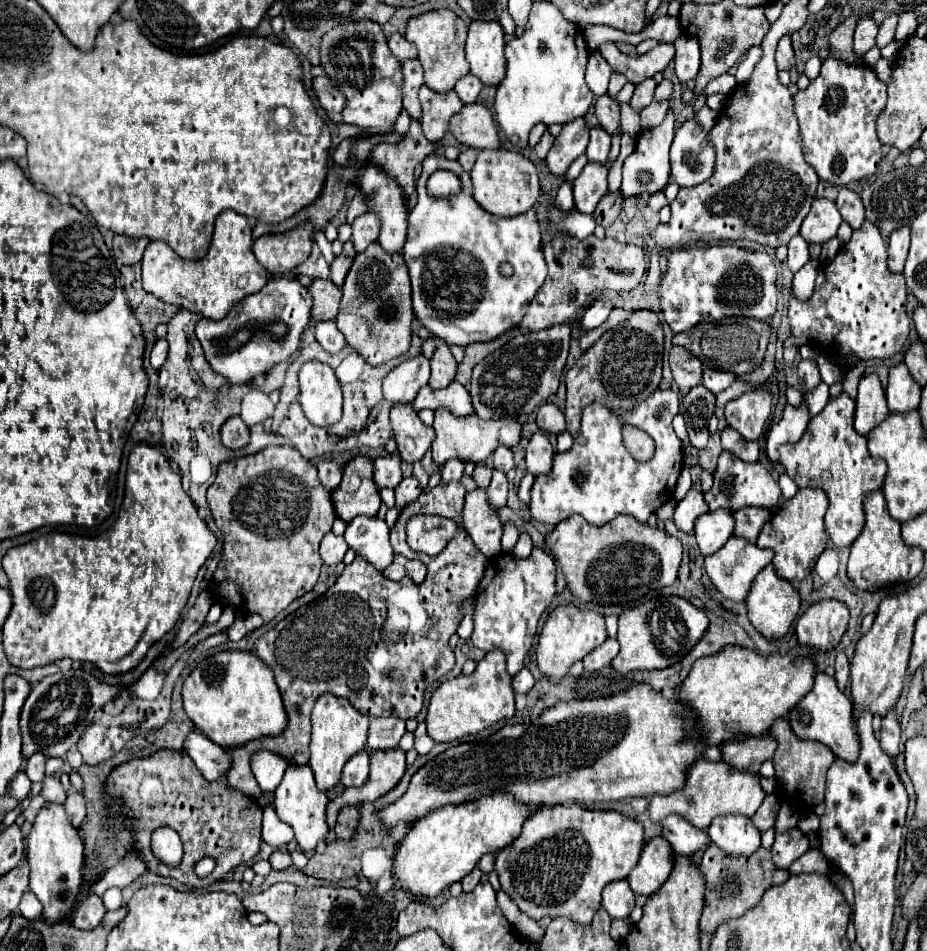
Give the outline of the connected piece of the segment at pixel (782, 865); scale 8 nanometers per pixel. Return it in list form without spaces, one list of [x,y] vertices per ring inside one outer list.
[[[791,829],[775,835],[775,843],[771,847],[773,863],[779,869],[789,869],[789,865],[809,851],[809,839],[799,829]]]

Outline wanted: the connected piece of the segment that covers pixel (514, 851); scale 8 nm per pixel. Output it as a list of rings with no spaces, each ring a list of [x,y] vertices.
[[[577,803],[555,807],[539,807],[525,821],[519,837],[497,853],[495,871],[499,873],[501,889],[517,903],[517,907],[539,921],[541,917],[569,917],[581,925],[589,925],[601,907],[601,891],[613,881],[627,879],[627,873],[637,865],[645,847],[643,825],[617,811],[589,811]]]

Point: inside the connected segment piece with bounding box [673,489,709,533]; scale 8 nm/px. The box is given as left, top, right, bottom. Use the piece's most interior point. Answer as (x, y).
(693, 506)

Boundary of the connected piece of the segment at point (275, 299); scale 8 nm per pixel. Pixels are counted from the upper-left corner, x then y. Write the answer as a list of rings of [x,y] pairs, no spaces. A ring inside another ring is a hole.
[[[281,277],[281,279],[269,281],[261,291],[237,301],[237,305],[231,309],[231,313],[225,319],[221,319],[221,321],[201,319],[195,327],[195,333],[203,345],[209,365],[215,369],[215,373],[225,377],[233,385],[243,385],[243,383],[251,383],[259,375],[267,375],[277,363],[289,361],[295,355],[295,351],[299,349],[299,339],[301,339],[305,327],[309,325],[309,321],[311,321],[311,295],[297,279]]]

